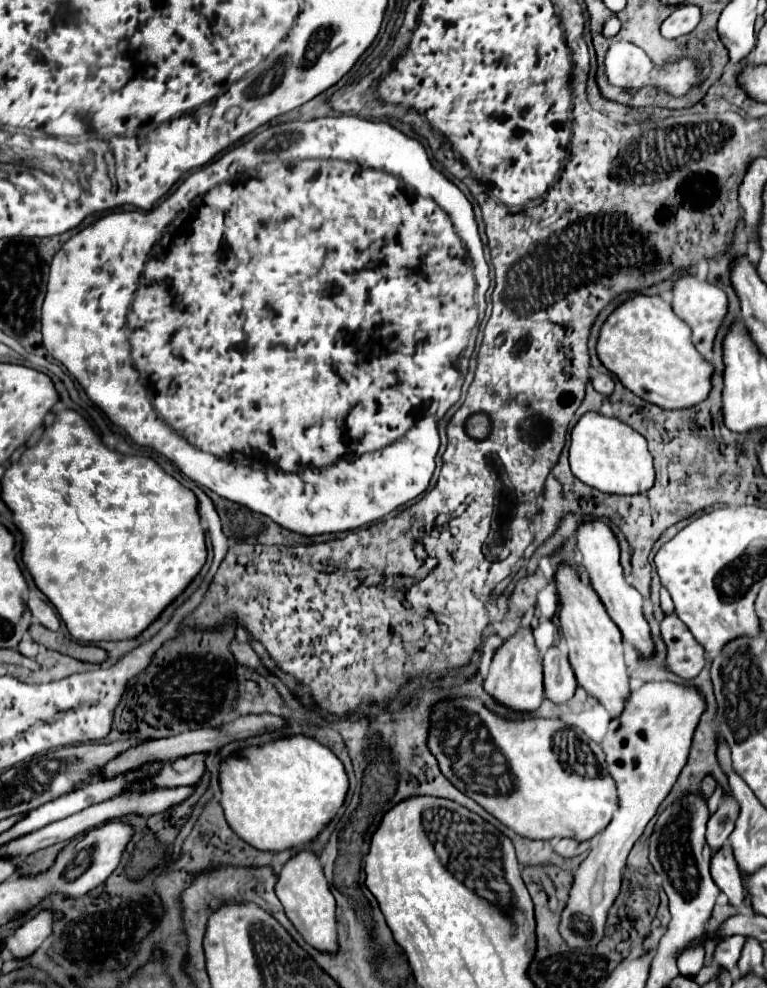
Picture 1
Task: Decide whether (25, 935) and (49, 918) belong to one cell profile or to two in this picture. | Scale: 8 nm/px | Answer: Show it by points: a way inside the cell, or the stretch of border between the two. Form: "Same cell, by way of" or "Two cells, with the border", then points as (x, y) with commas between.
Same cell, by way of (37, 930)

